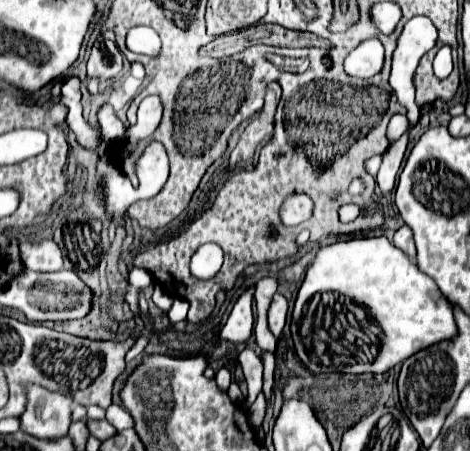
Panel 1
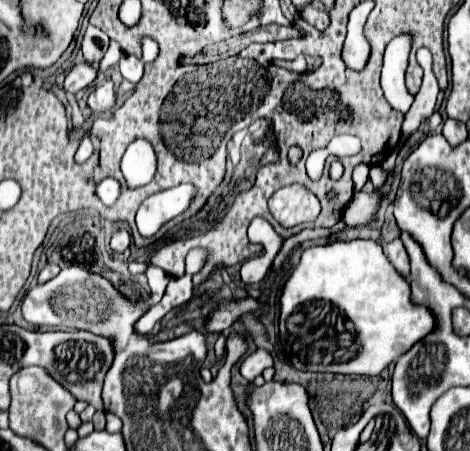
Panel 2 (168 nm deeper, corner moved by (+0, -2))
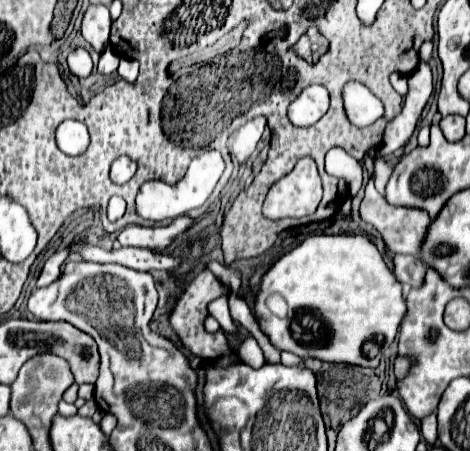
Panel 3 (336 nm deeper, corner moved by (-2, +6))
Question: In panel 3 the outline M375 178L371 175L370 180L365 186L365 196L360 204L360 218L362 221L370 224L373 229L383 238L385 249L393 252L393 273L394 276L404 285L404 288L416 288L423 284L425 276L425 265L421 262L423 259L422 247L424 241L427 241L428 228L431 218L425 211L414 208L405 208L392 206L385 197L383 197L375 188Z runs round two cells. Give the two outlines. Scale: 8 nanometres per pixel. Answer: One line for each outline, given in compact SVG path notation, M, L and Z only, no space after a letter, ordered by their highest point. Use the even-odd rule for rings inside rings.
M371 175L370 180L365 186L365 196L360 204L360 218L370 224L373 229L383 238L385 249L394 254L414 255L416 259L423 259L422 247L427 241L428 228L431 218L425 211L414 208L392 206L375 188L375 178Z
M395 254L392 260L394 276L404 285L404 288L416 288L423 284L425 265L414 255Z

